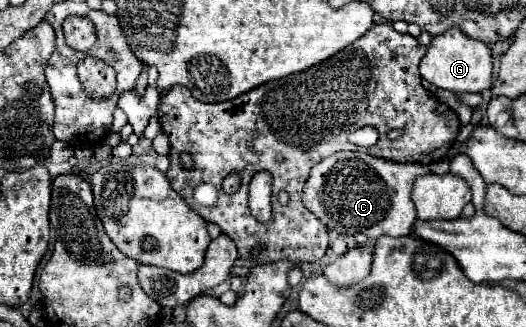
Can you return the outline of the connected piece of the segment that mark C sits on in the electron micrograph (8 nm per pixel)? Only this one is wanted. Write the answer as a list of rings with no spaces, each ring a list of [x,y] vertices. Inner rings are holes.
[[[334,152],[312,168],[302,202],[316,218],[338,234],[354,236],[356,232],[362,232],[372,240],[384,234],[408,236],[416,220],[412,186],[418,176],[428,172],[430,168],[424,164],[396,164],[360,152]]]

